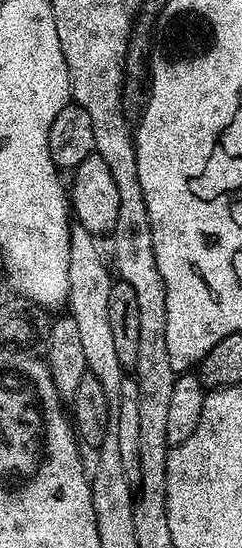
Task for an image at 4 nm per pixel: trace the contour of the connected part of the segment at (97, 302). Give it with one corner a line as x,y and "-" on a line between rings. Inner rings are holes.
72,226
69,245
69,293
66,306
73,321
77,321
88,372
95,375
97,381
101,381
108,399
115,401
119,397
119,384
125,378
125,368
117,357
117,349
113,346
113,332
109,326
109,293
113,275
109,270
108,260
105,255
103,260
103,255
95,243
98,243
96,236
90,235
84,227

